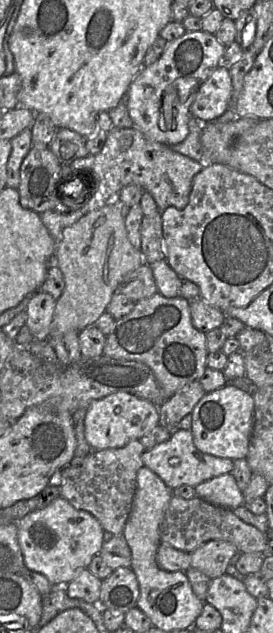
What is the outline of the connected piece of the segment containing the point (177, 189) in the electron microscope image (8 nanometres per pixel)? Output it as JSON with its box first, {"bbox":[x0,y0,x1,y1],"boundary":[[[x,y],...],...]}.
{"bbox":[39,127,203,243],"boundary":[[[113,127],[107,134],[102,149],[95,155],[77,158],[70,163],[70,168],[77,173],[85,187],[88,187],[84,173],[90,172],[94,179],[96,194],[92,200],[78,212],[73,208],[74,202],[66,202],[66,211],[46,210],[39,217],[51,237],[57,243],[62,237],[64,228],[74,224],[88,212],[99,209],[110,203],[119,202],[119,192],[127,185],[135,184],[148,192],[161,212],[168,207],[183,209],[189,202],[194,176],[203,165],[182,154],[176,153],[168,145],[148,139],[140,130],[132,128]]]}

